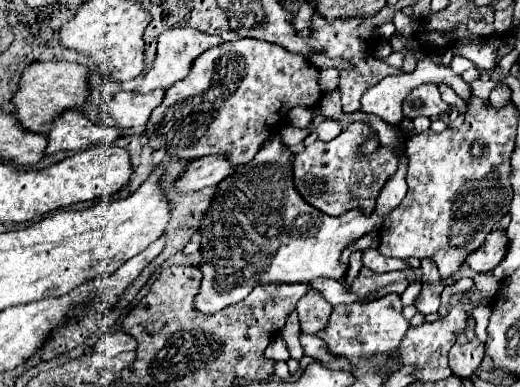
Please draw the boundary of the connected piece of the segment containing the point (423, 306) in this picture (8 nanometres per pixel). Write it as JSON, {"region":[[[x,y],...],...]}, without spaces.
{"region":[[[422,260],[422,272],[428,274],[428,282],[422,282],[422,290],[418,294],[418,298],[414,300],[414,306],[418,308],[420,314],[432,314],[438,310],[440,306],[440,294],[444,290],[442,282],[440,282],[440,274],[436,270],[436,264],[430,260]]]}

